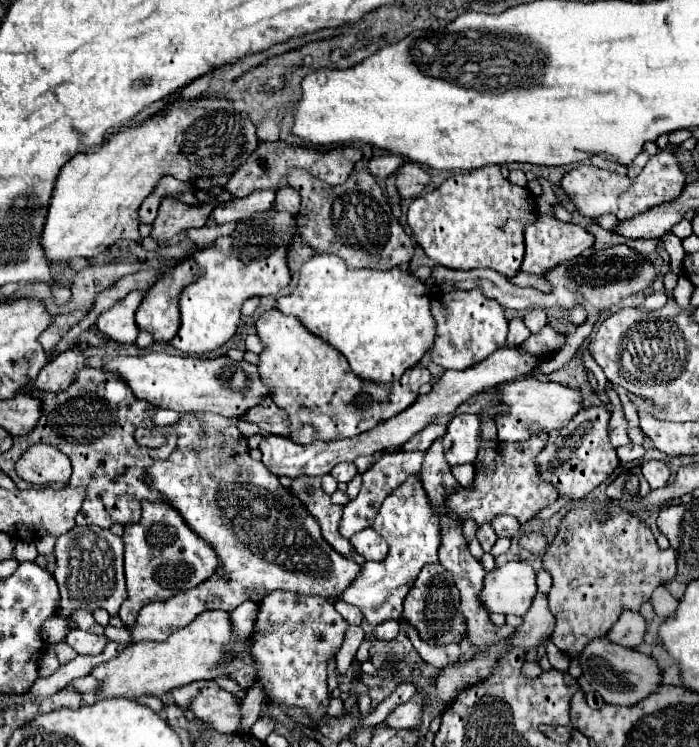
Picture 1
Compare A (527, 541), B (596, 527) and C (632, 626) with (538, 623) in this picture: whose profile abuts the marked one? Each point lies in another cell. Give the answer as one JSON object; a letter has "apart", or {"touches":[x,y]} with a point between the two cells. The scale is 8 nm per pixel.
{"A":"apart","B":{"touches":[551,613]},"C":"apart"}

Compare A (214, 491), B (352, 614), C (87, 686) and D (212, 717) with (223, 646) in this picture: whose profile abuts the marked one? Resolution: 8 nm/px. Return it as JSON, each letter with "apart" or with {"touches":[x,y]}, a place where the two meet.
{"A":{"touches":[182,627]},"B":"apart","C":{"touches":[99,688]},"D":{"touches":[190,683]}}

